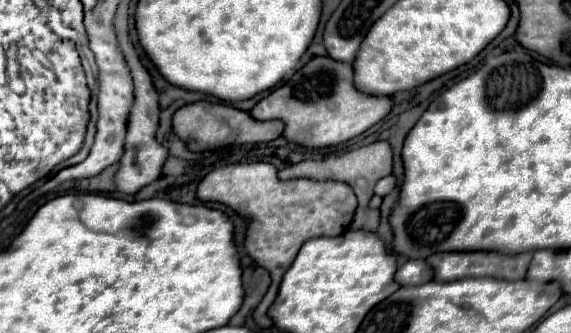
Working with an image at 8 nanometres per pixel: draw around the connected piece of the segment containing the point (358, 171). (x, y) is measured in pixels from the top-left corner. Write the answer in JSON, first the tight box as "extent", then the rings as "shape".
{"extent":[279,141,393,231],"shape":[[[375,141],[367,147],[361,147],[361,149],[355,149],[355,151],[349,151],[345,155],[339,155],[339,157],[327,157],[325,161],[301,161],[297,165],[291,165],[291,167],[285,167],[279,171],[279,179],[281,181],[287,181],[287,179],[301,179],[301,177],[307,177],[307,179],[315,179],[315,181],[327,181],[327,179],[333,179],[333,181],[343,181],[347,183],[349,187],[353,187],[357,199],[359,199],[359,207],[357,207],[357,213],[355,213],[355,219],[351,223],[351,229],[363,229],[363,231],[377,231],[377,225],[379,225],[379,211],[371,211],[367,207],[369,199],[373,197],[373,187],[375,183],[381,179],[381,177],[387,177],[391,173],[391,167],[393,167],[393,155],[391,155],[391,147],[387,141]]]}

